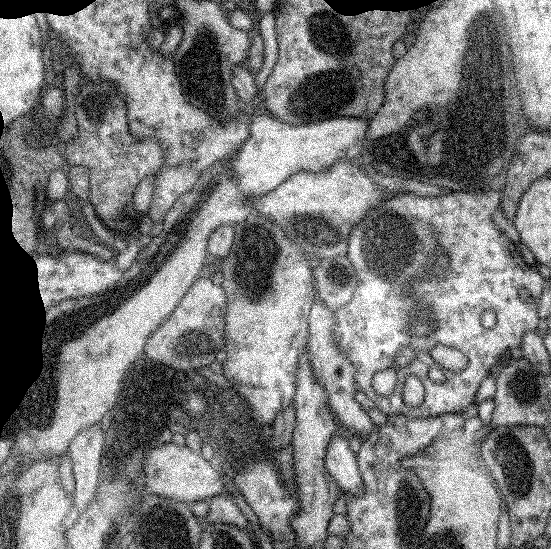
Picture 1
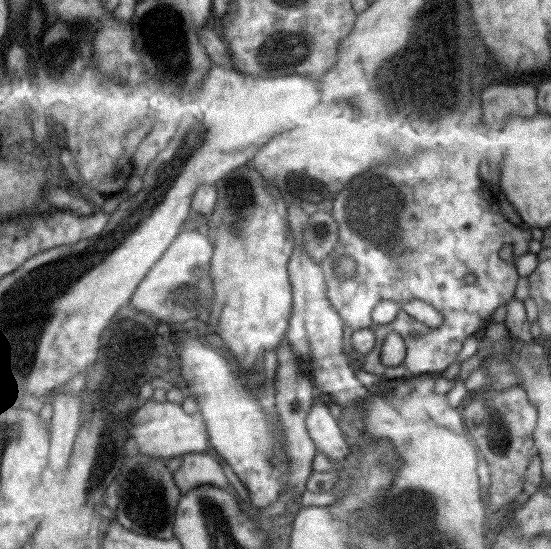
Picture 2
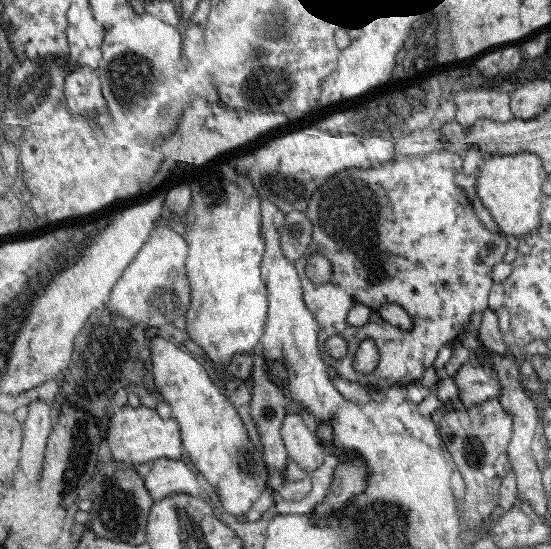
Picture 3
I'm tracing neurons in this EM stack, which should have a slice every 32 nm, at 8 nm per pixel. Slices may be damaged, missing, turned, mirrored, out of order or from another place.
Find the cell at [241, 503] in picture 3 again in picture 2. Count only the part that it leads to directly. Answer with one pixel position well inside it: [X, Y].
[238, 430]

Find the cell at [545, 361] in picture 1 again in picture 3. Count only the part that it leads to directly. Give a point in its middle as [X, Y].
[491, 340]

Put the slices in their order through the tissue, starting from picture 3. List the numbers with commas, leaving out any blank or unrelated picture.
3, 2, 1

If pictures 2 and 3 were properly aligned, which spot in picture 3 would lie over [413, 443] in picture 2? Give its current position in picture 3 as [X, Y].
[387, 453]

